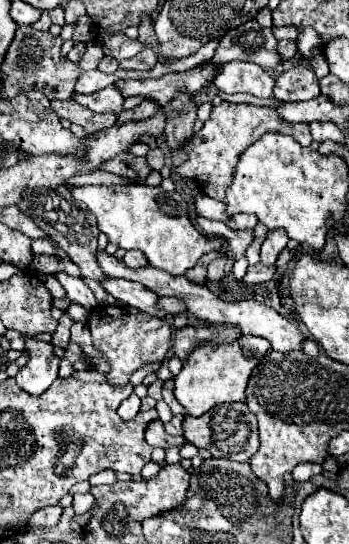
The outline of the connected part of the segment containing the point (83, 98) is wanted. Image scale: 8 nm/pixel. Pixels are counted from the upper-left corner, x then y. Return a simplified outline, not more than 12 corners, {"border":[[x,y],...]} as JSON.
{"border":[[115,86],[73,98],[93,112],[123,112],[123,94]]}

